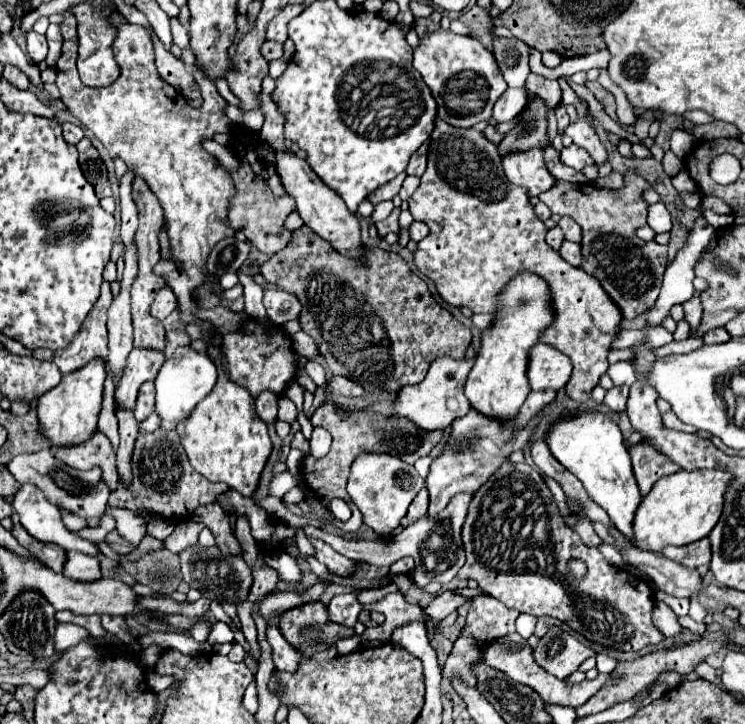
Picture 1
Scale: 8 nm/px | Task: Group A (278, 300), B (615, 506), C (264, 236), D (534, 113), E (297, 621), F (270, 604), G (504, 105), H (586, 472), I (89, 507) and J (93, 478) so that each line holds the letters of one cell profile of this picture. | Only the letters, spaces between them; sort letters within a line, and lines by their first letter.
A
B H
C
D
E
F
G
I J

